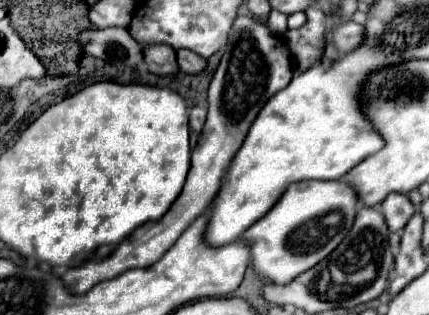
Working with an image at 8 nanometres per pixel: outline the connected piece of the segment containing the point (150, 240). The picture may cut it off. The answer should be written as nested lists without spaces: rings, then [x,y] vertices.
[[[238,16],[232,24],[232,32],[228,36],[226,52],[220,60],[218,70],[214,72],[214,78],[210,82],[208,90],[208,118],[202,128],[202,134],[198,138],[196,148],[192,150],[192,166],[186,178],[186,184],[176,198],[176,202],[170,206],[170,210],[154,222],[142,224],[136,228],[124,242],[116,246],[116,250],[100,260],[100,262],[84,262],[76,268],[68,268],[62,274],[62,280],[70,292],[84,294],[94,284],[102,280],[116,278],[118,274],[132,270],[132,268],[144,268],[152,262],[160,260],[160,256],[180,238],[180,234],[208,208],[212,198],[216,196],[220,188],[220,180],[232,160],[232,156],[242,146],[250,124],[262,110],[262,106],[282,88],[290,84],[294,78],[294,64],[292,54],[288,52],[288,46],[282,36],[274,36],[266,24],[256,20],[254,16]]]

